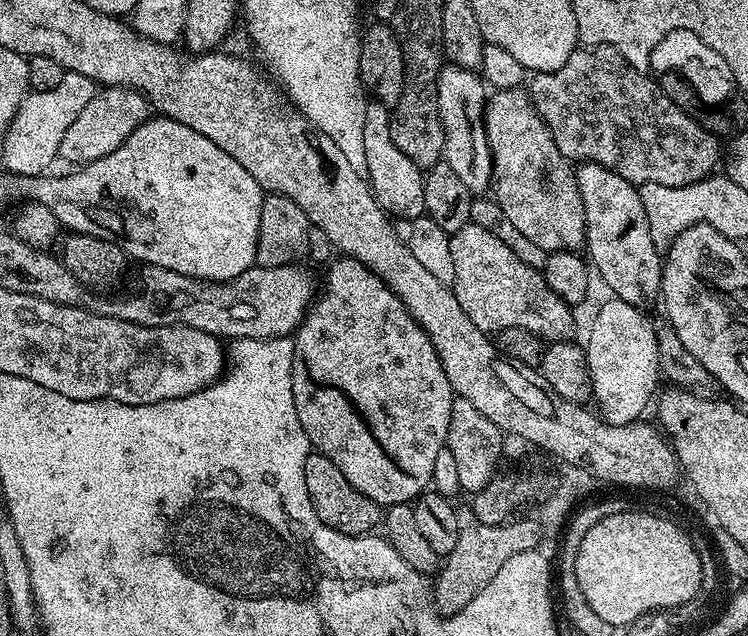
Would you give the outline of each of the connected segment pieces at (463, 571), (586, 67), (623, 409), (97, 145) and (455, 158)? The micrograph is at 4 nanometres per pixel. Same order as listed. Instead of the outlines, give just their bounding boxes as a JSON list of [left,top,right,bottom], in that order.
[[434,507,542,616],[530,46,721,188],[584,297,661,425],[59,87,150,166],[436,62,492,194]]

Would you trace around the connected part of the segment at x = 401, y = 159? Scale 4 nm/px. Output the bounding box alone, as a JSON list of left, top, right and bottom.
[362,102,425,222]

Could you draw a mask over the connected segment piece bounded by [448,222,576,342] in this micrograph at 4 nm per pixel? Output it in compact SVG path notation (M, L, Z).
M469 222L462 226L462 230L451 233L448 241L454 261L454 282L450 287L458 298L458 306L466 310L466 318L470 318L474 326L489 334L504 332L507 328L530 330L544 342L568 342L573 339L572 331L576 328L576 320L572 317L573 309L547 285L543 271L534 266L526 266L526 262L522 262L522 258L518 258L518 254L514 254L506 242L502 242L502 238Z

